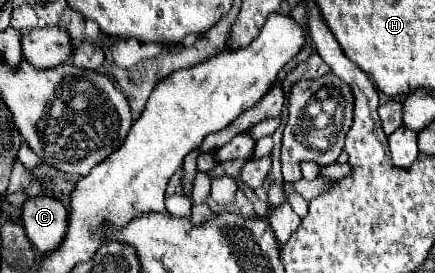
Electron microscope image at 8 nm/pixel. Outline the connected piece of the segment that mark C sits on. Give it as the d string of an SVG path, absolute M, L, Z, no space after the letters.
M30 197L22 205L22 223L26 235L30 243L42 253L48 253L60 245L66 233L66 221L68 211L56 197Z

